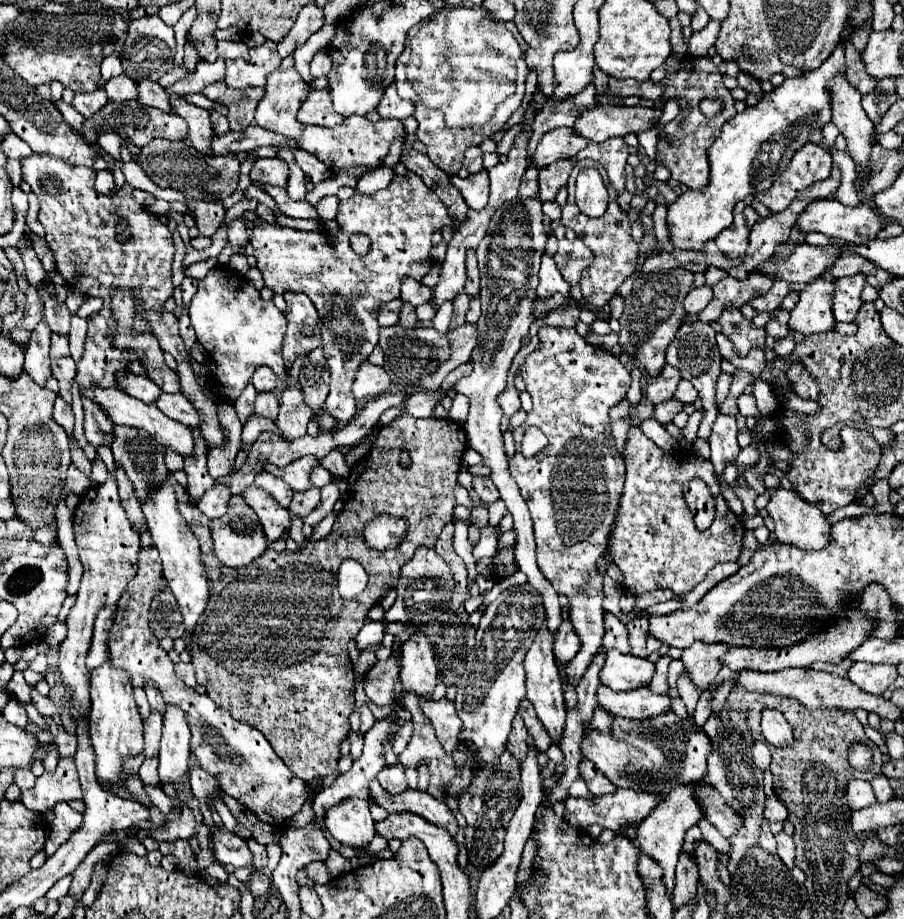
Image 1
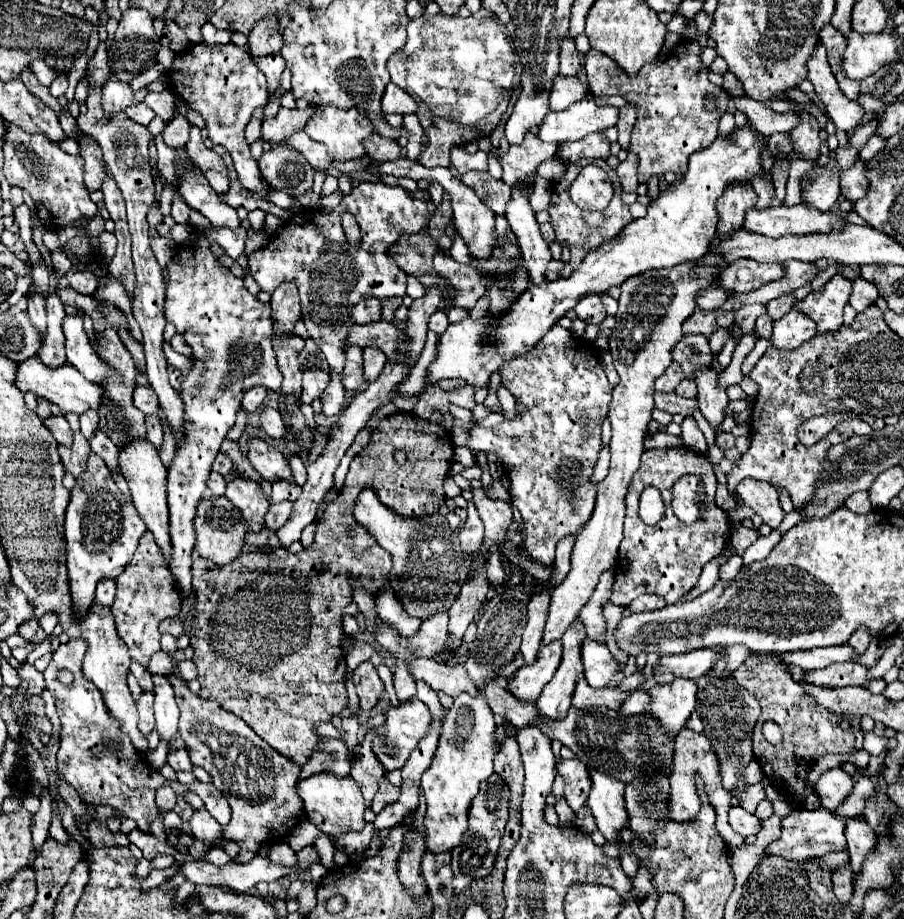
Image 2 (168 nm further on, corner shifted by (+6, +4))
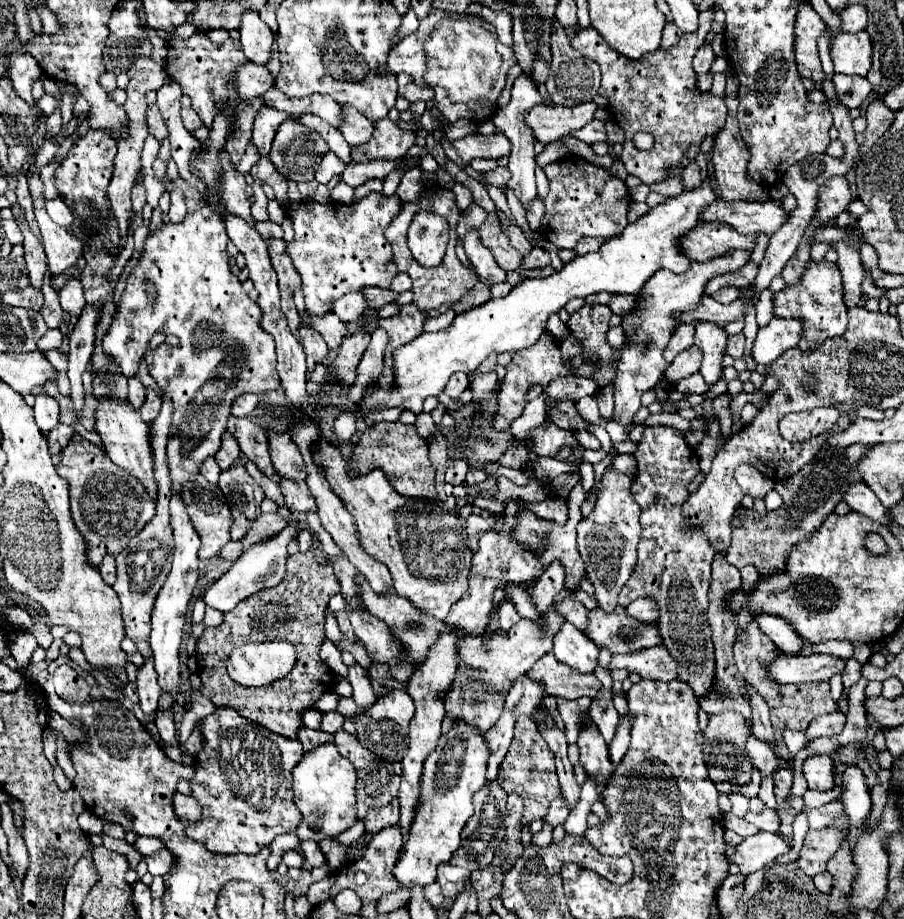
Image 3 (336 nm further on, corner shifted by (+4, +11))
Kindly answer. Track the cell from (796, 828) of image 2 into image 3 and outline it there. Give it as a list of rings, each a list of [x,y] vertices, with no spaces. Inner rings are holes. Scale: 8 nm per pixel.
[[[760,832],[756,836],[744,838],[732,852],[732,858],[726,858],[726,862],[734,860],[740,874],[746,876],[746,874],[752,874],[752,872],[764,868],[766,864],[774,862],[776,856],[790,852],[790,848],[792,848],[792,844],[786,842],[782,836],[770,834],[770,832]]]

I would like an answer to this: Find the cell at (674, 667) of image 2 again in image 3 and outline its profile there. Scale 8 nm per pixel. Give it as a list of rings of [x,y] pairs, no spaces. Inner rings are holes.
[[[662,646],[628,652],[628,654],[616,654],[616,656],[612,656],[608,670],[612,672],[616,668],[634,672],[640,678],[648,678],[648,680],[670,682],[676,678],[676,664],[674,664],[672,656],[666,652],[666,648],[662,648]]]

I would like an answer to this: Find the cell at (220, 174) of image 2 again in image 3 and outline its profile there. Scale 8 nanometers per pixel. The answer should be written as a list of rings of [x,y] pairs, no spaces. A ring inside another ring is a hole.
[[[222,152],[220,160],[224,168],[220,184],[222,184],[222,200],[226,204],[226,210],[238,218],[244,218],[250,226],[254,226],[256,220],[252,218],[250,200],[246,194],[246,178],[234,170],[228,152]]]

